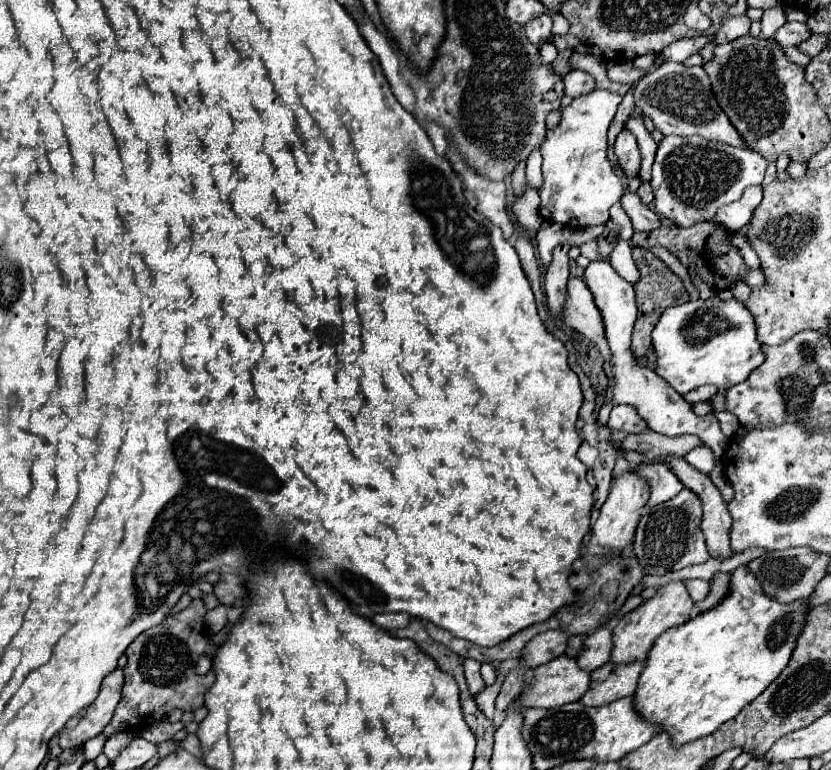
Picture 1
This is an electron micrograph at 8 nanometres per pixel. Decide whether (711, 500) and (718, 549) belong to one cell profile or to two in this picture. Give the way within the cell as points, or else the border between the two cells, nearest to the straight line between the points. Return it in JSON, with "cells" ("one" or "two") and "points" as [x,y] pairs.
{"cells":"one","points":[[716,525]]}

